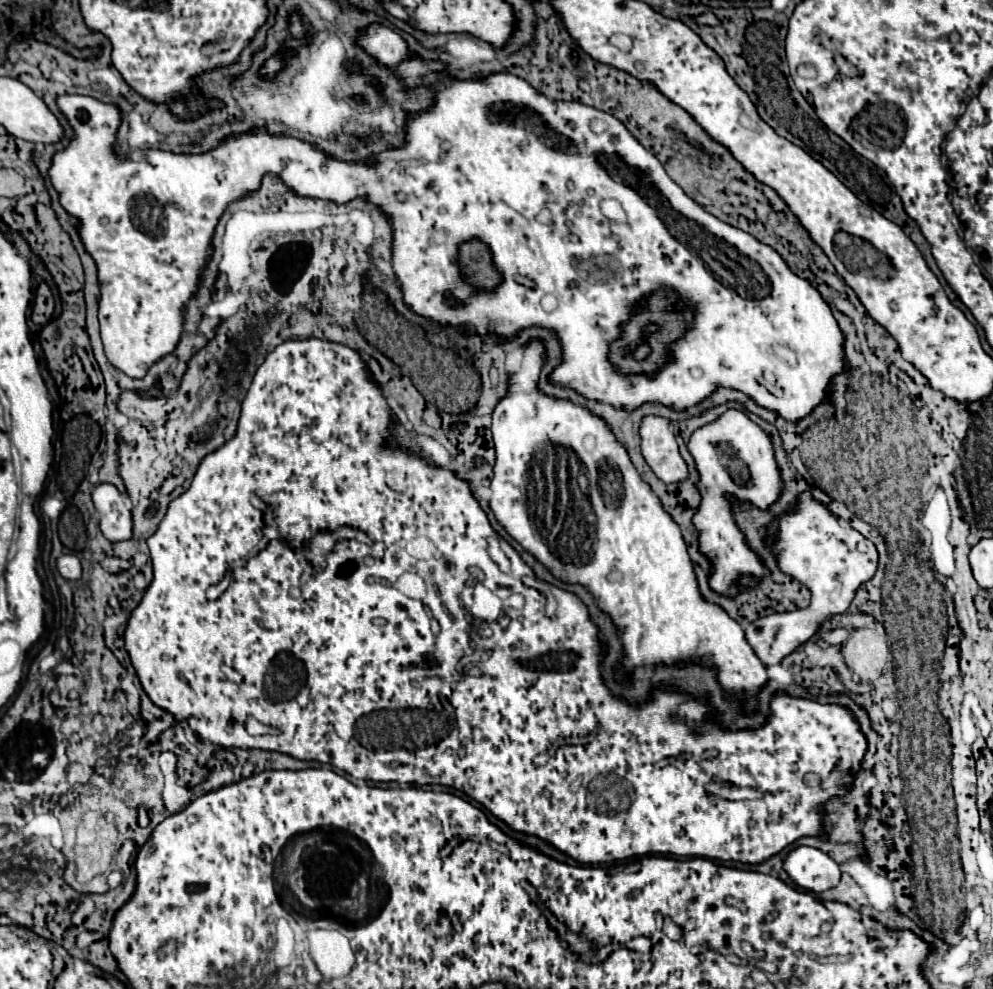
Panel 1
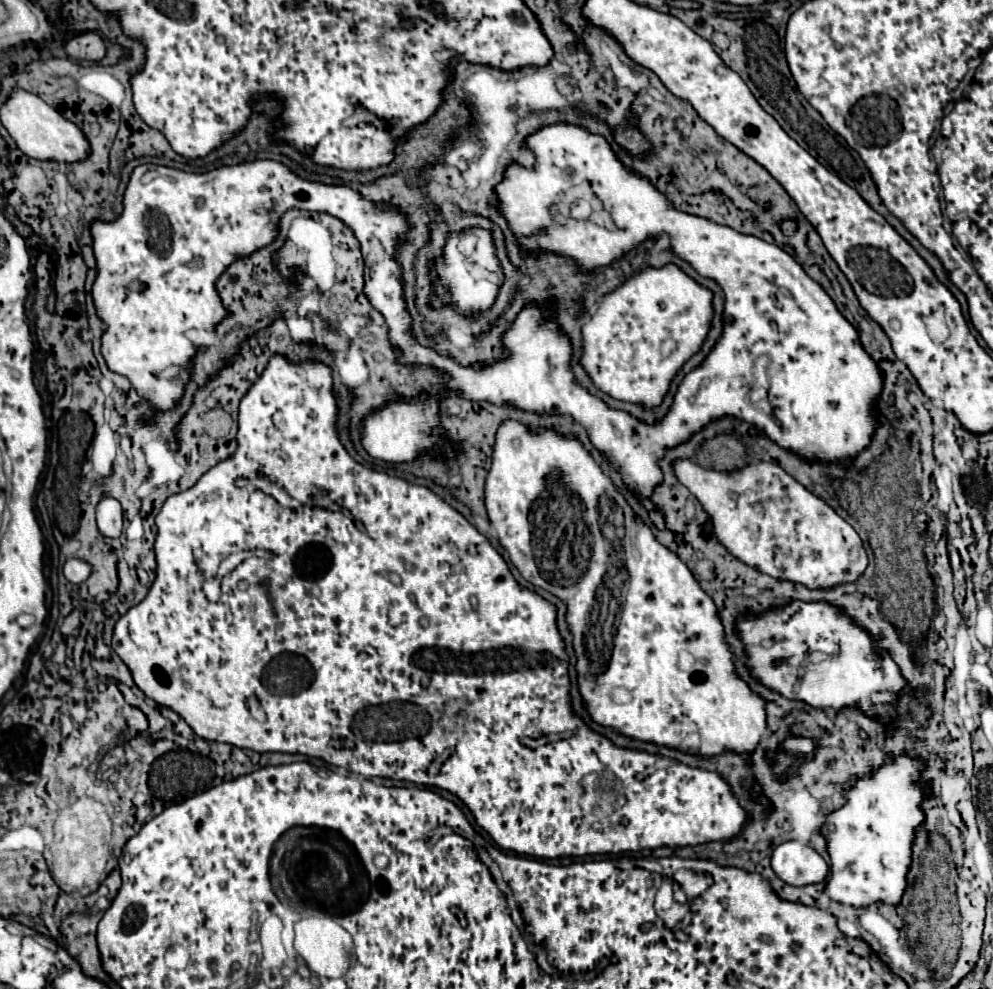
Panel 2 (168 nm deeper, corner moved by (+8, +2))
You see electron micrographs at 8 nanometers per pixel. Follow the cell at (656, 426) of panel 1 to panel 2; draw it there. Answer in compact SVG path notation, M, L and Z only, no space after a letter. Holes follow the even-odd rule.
M676 458L672 462L672 468L678 482L686 486L710 514L720 544L726 546L744 564L772 578L798 582L808 590L832 590L836 586L856 582L864 574L868 566L868 554L858 532L844 518L840 518L822 498L812 494L780 466L770 462L758 462L730 476L724 472L704 470L688 458Z

